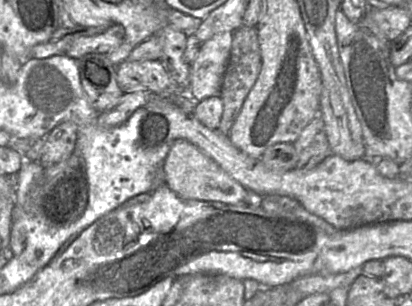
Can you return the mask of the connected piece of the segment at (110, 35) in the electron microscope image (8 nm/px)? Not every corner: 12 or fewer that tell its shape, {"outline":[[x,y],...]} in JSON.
{"outline":[[124,27],[78,38],[65,55],[78,60],[89,53],[107,54],[119,47]]}

